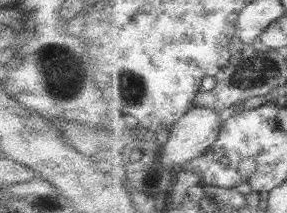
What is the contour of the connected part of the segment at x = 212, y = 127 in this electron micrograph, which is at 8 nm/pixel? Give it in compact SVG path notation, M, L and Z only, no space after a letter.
M194 106L170 128L169 139L161 148L162 168L180 170L186 163L203 156L217 141L223 127L220 113L214 109Z

